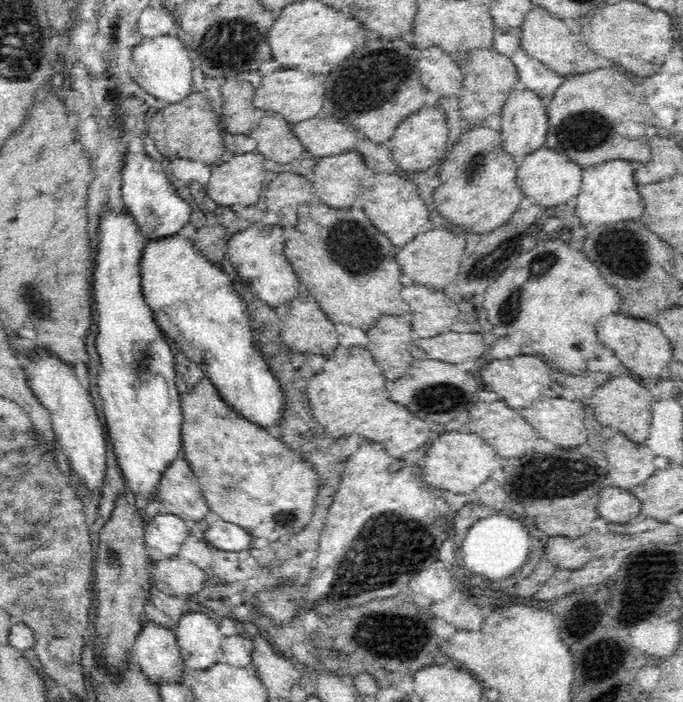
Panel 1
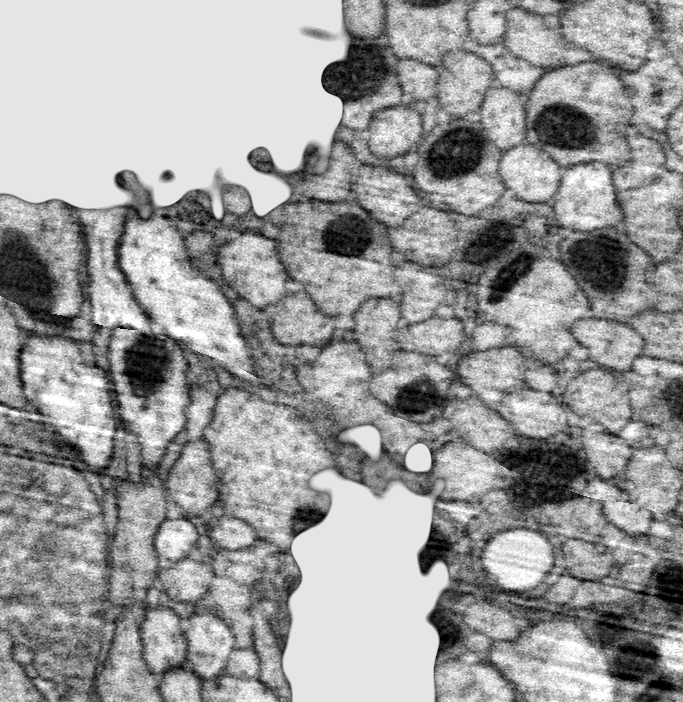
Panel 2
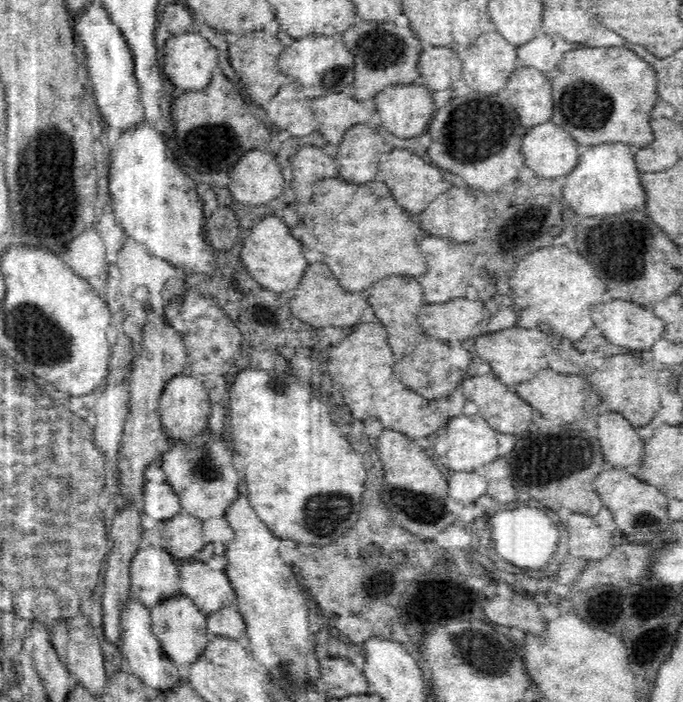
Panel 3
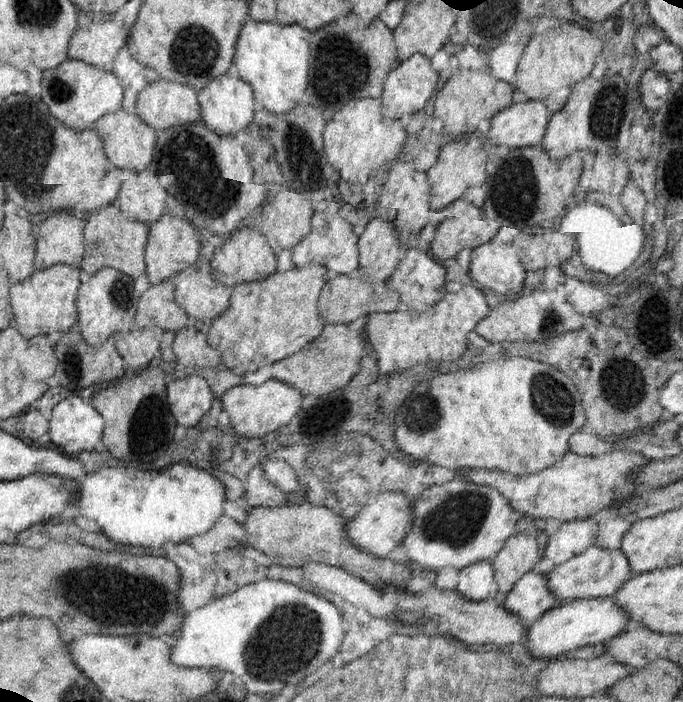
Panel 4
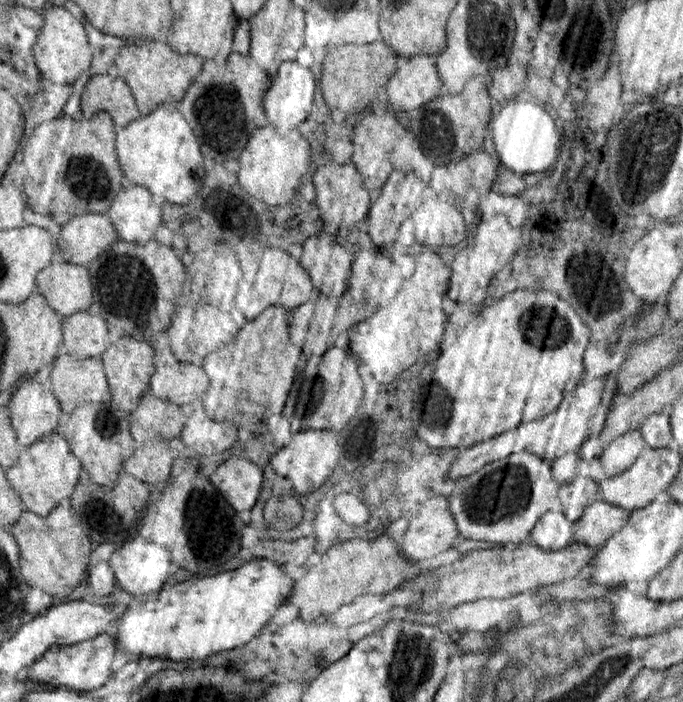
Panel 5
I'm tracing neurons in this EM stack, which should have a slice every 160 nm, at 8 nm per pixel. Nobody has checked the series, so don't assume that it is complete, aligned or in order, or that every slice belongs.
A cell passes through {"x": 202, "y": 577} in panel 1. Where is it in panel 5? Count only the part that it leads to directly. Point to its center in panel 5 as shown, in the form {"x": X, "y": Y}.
{"x": 574, "y": 496}

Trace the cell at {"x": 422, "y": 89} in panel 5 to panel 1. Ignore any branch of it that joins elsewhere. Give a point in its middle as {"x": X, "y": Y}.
{"x": 631, "y": 465}

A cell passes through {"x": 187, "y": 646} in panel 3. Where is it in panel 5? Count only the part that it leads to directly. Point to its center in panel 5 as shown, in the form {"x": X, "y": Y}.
{"x": 645, "y": 481}

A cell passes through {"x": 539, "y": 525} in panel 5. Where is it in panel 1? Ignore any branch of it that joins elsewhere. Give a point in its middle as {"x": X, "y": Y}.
{"x": 166, "y": 535}

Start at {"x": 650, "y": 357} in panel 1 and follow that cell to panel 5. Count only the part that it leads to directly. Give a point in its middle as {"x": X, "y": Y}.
{"x": 290, "y": 99}

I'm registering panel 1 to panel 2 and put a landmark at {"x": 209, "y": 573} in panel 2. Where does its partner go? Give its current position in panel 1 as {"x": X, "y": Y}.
{"x": 196, "y": 565}

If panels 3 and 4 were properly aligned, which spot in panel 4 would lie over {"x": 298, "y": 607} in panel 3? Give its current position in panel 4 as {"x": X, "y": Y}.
{"x": 623, "y": 455}

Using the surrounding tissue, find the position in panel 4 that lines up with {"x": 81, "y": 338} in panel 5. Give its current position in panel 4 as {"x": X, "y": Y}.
{"x": 139, "y": 205}

